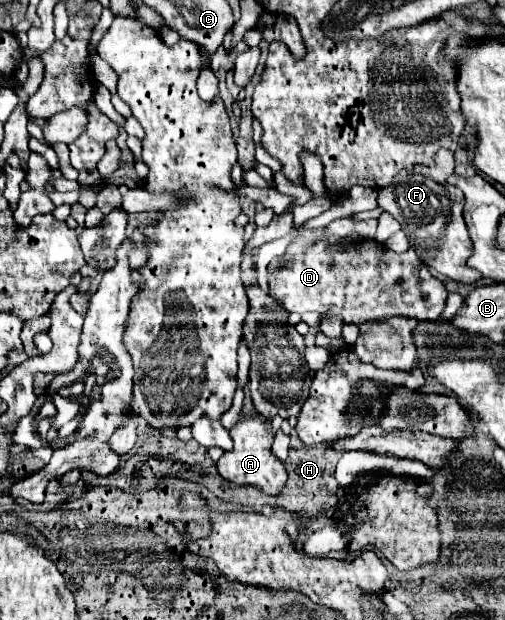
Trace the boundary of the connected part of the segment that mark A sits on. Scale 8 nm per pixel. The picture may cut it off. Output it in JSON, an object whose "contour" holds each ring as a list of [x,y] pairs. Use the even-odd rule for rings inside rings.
{"contour":[[[259,415],[241,417],[231,429],[231,439],[233,439],[233,451],[223,453],[223,457],[219,459],[217,463],[219,475],[233,485],[249,485],[267,495],[279,495],[287,483],[287,471],[283,463],[275,459],[271,453],[273,435],[271,435],[269,419],[263,419]]]}

